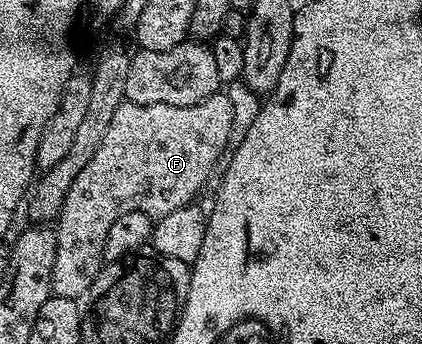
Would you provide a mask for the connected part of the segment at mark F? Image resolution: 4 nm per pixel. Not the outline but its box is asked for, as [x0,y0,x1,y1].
[52,93,234,301]

